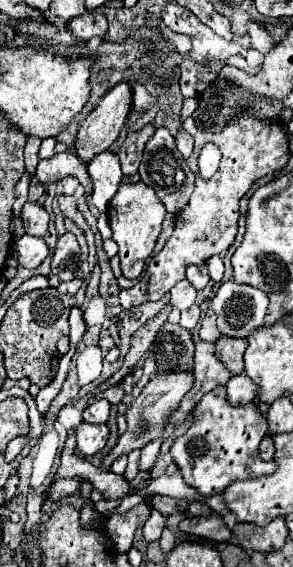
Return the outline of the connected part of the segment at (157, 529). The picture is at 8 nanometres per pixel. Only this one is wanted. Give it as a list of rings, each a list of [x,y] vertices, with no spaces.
[[[153,509],[151,517],[149,517],[147,523],[143,525],[143,537],[145,537],[145,541],[147,541],[147,543],[157,541],[157,539],[161,537],[161,531],[165,529],[165,525],[167,525],[167,519],[165,519],[159,511]]]

